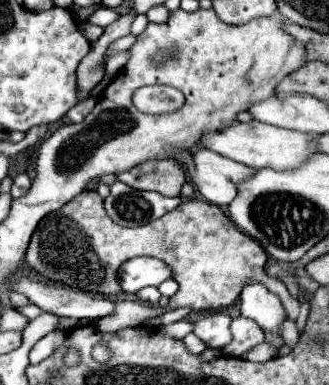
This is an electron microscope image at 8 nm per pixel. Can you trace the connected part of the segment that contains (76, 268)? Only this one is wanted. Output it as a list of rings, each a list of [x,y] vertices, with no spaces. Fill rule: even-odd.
[[[84,190],[66,206],[62,206],[54,214],[48,214],[40,222],[30,240],[26,264],[48,280],[62,282],[84,292],[118,296],[118,268],[134,256],[154,256],[176,268],[178,294],[170,298],[165,309],[146,306],[138,300],[116,302],[116,312],[96,324],[100,332],[116,332],[128,326],[136,328],[146,318],[182,306],[190,306],[196,312],[222,310],[238,300],[244,282],[248,282],[250,278],[256,278],[256,282],[266,284],[266,288],[280,296],[288,320],[298,318],[300,302],[288,294],[286,284],[282,284],[280,280],[274,282],[264,272],[264,264],[268,260],[264,248],[254,238],[238,230],[218,206],[204,200],[182,202],[176,210],[154,222],[136,228],[124,228],[110,220],[104,210],[104,200],[96,190]]]

